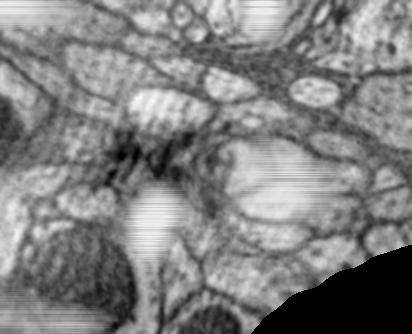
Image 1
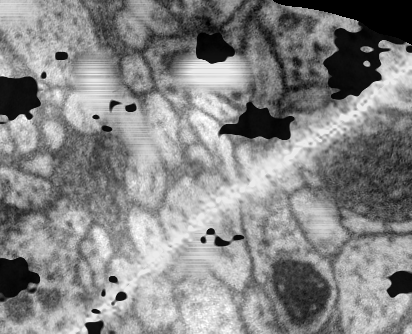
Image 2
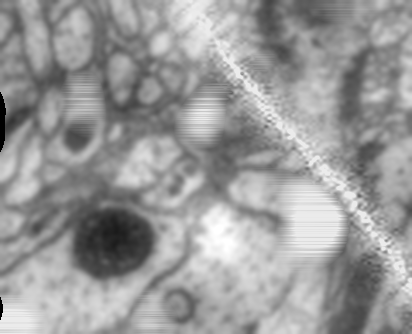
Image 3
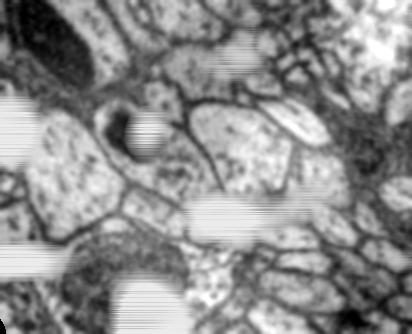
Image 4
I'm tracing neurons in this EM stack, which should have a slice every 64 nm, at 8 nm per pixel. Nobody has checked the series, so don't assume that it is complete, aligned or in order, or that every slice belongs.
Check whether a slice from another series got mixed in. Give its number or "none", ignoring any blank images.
3

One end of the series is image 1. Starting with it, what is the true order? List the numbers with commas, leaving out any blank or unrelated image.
1, 4, 2

